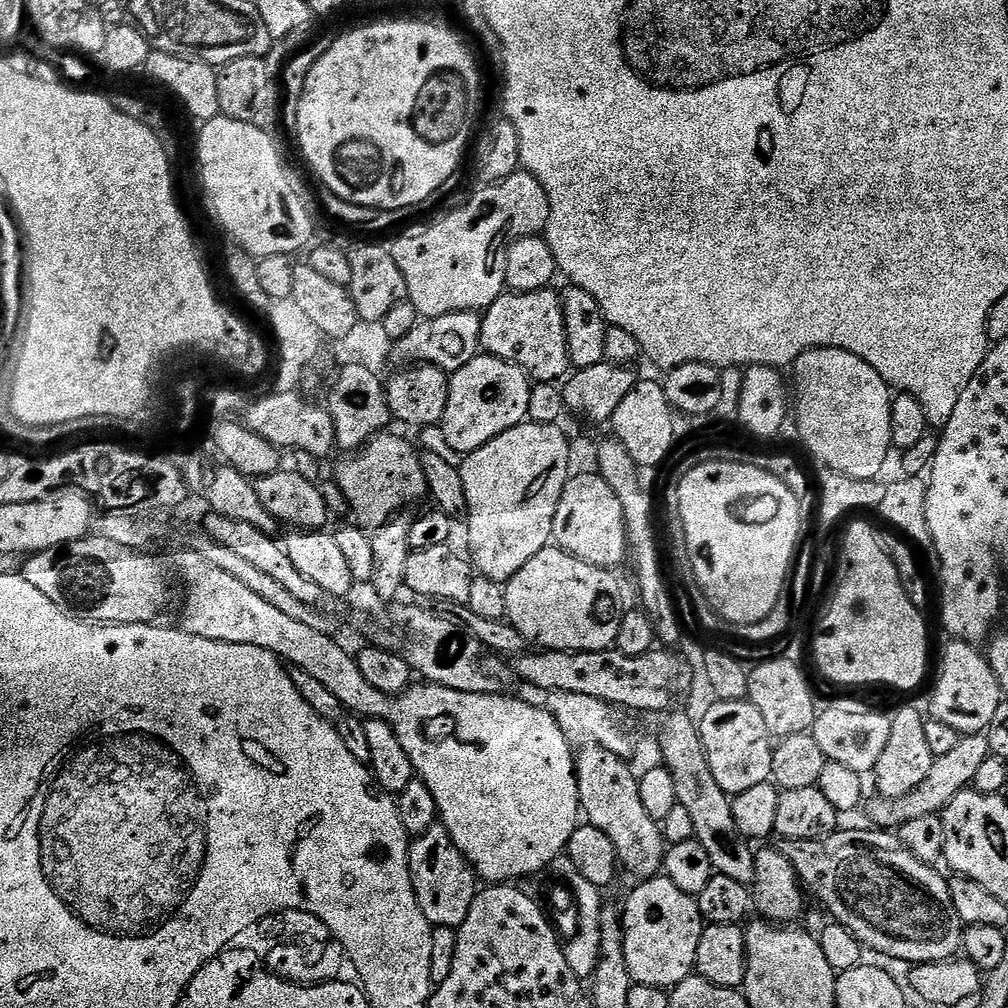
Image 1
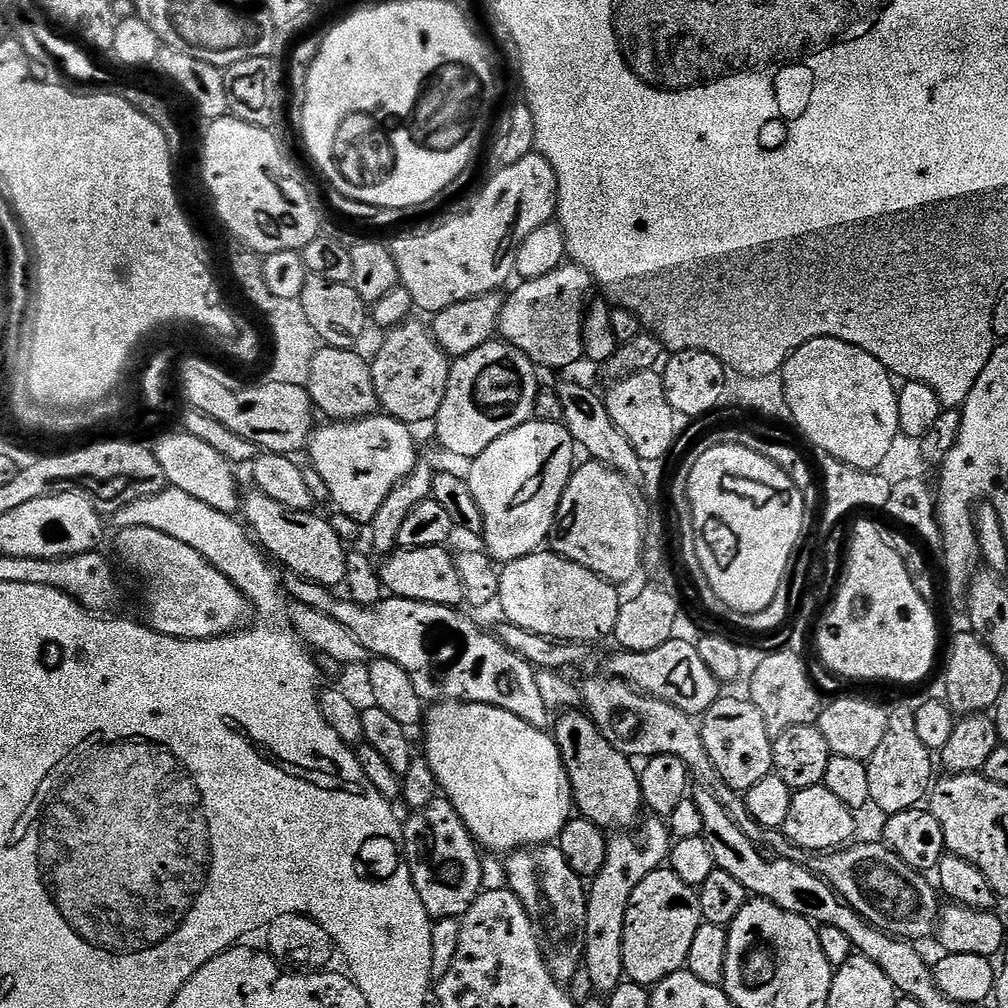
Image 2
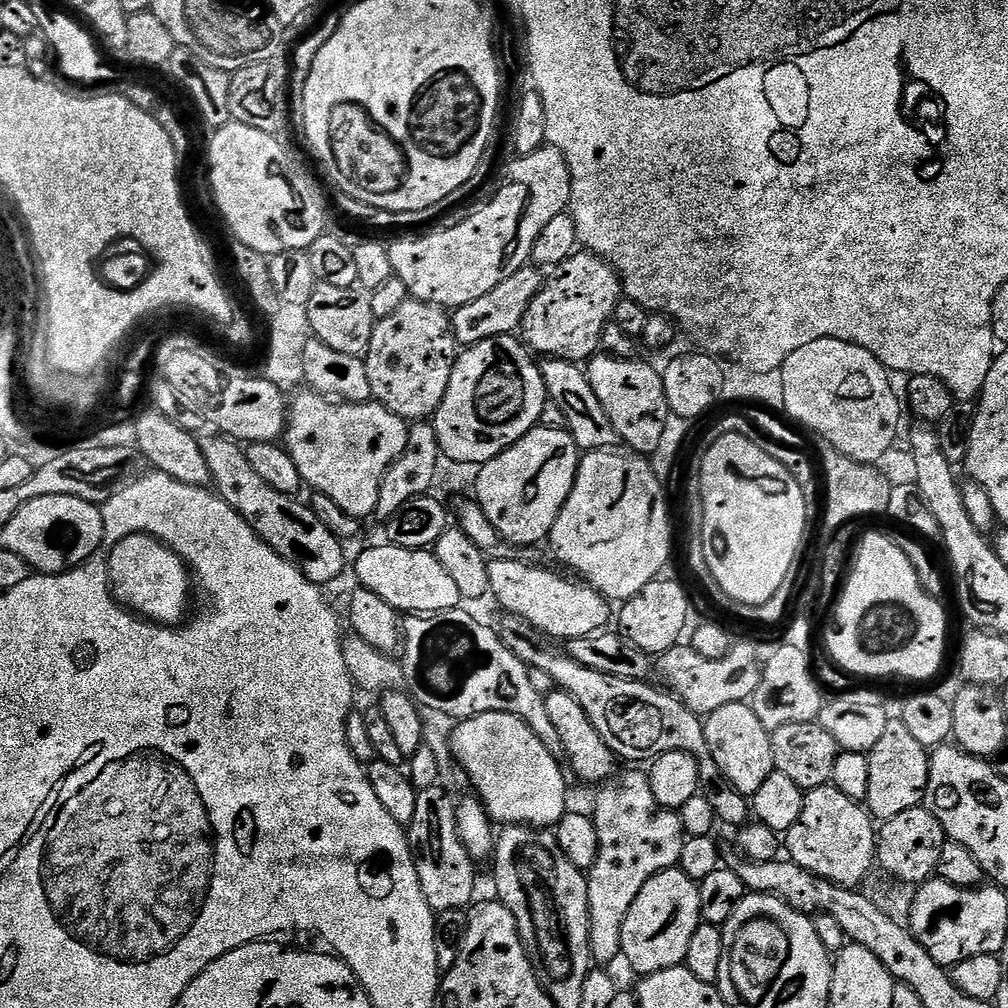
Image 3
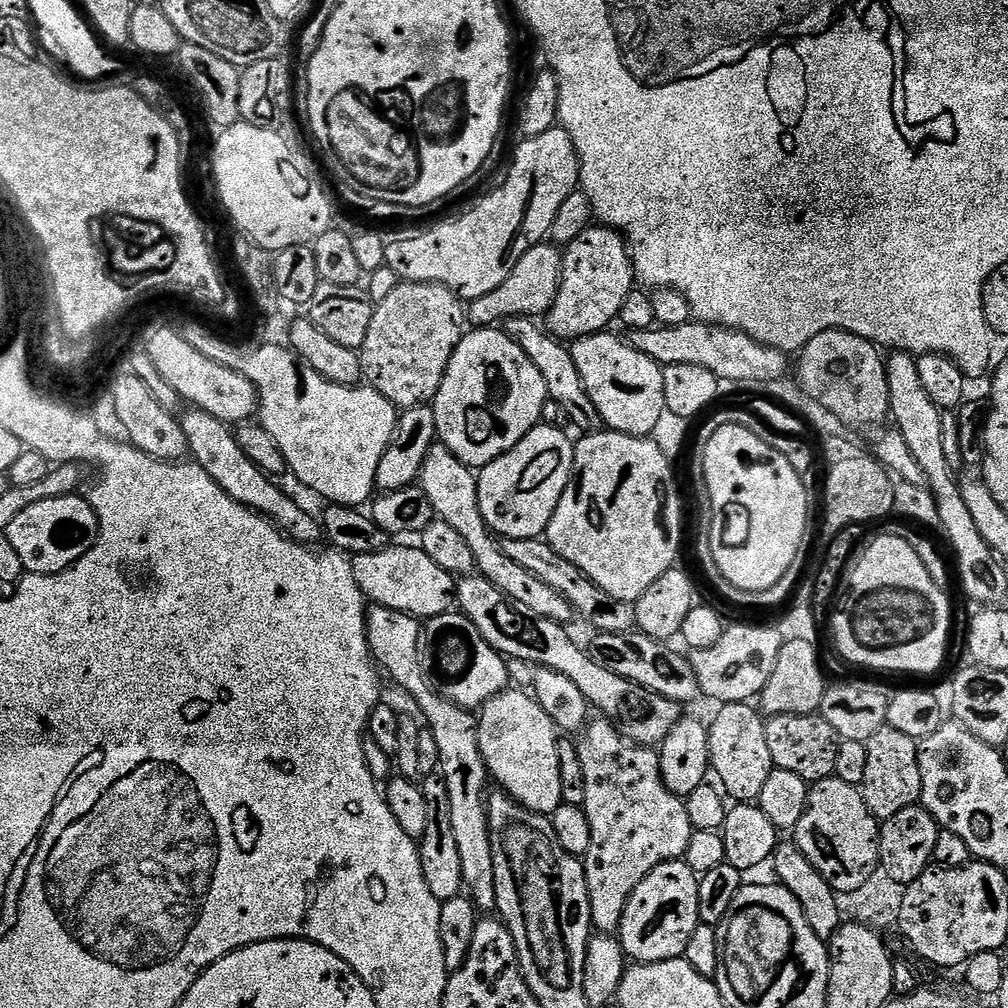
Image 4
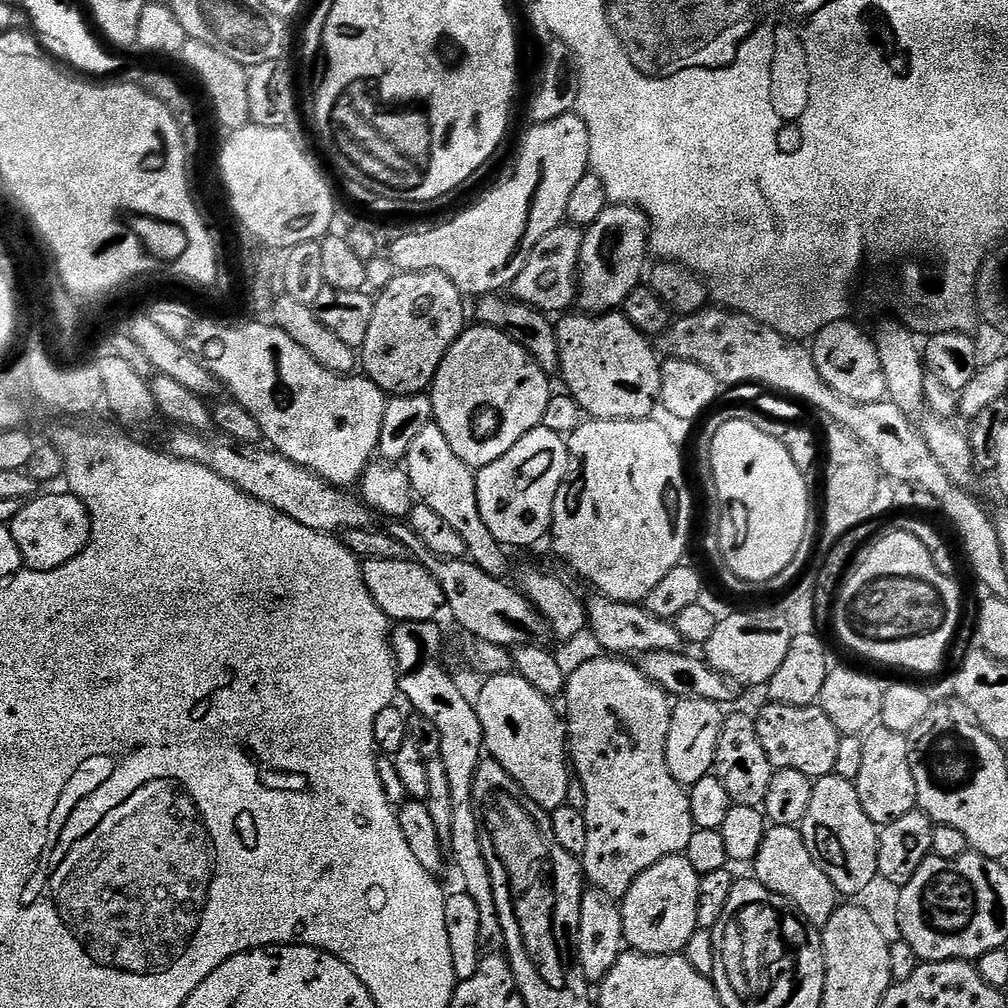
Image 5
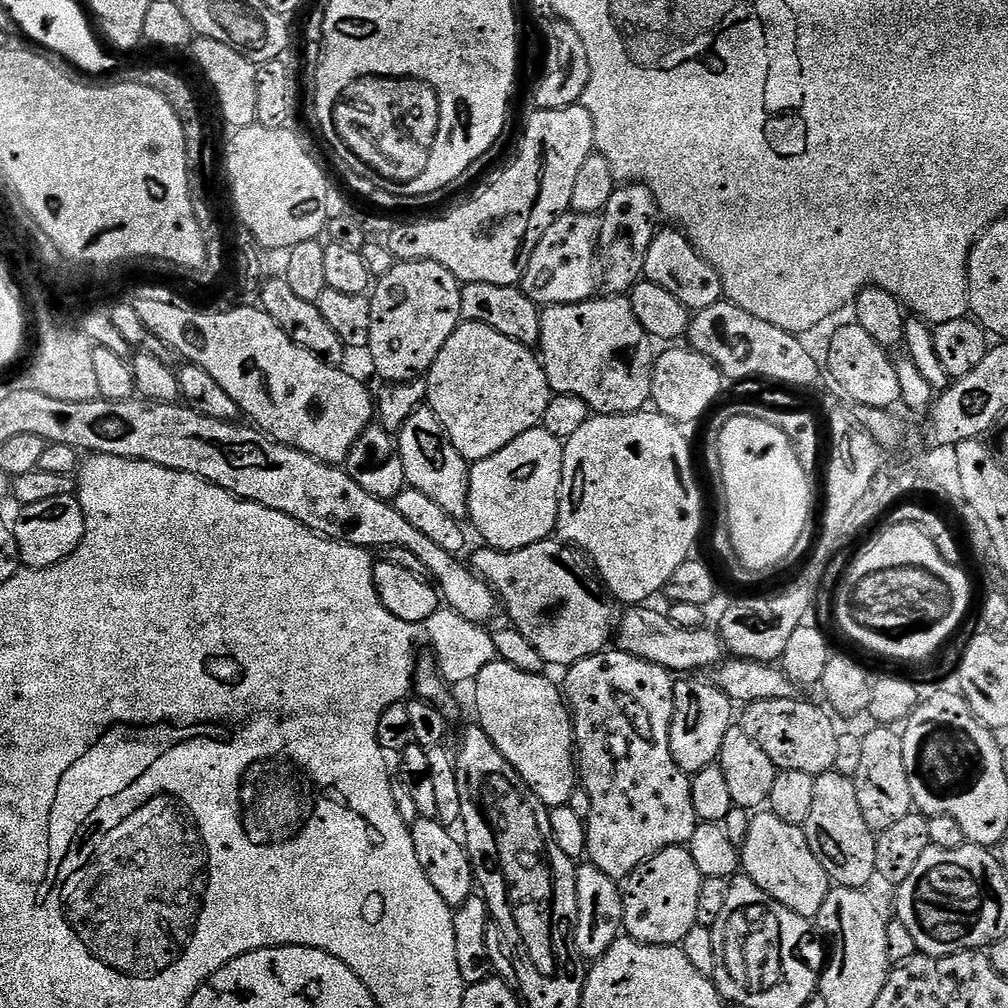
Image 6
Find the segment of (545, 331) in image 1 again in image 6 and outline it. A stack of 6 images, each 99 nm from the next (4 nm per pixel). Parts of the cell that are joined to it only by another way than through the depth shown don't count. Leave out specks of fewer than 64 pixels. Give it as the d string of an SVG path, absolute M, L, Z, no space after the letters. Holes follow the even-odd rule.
M624 182L619 186L616 186L613 190L613 194L610 196L609 202L606 204L602 215L600 216L600 243L602 245L602 288L605 293L608 294L628 294L631 293L632 288L638 283L644 274L644 267L646 266L646 250L650 250L650 242L654 242L656 233L658 231L658 223L661 219L660 207L656 204L654 194L648 188L647 184L638 184L635 182Z

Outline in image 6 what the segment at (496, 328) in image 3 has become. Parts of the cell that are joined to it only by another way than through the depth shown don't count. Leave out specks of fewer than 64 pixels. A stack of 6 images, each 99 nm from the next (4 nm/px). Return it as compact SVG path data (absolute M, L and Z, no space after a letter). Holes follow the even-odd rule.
M571 210L565 212L557 218L554 226L550 226L550 230L546 230L546 234L542 234L542 242L538 242L534 254L530 254L530 262L526 266L522 281L524 292L535 304L541 306L577 304L583 300L593 299L598 292L598 253L601 248L600 216Z

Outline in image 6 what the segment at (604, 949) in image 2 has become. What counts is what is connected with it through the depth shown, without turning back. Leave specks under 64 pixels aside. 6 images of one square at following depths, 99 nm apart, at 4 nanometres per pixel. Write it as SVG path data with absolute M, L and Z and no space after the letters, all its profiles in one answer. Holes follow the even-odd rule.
M605 650L596 652L592 656L582 658L578 663L567 669L562 683L562 691L566 697L566 703L572 713L572 730L574 733L574 748L578 753L578 780L590 794L590 814L586 821L588 826L588 850L586 853L587 863L598 866L602 874L617 882L627 881L638 866L642 866L654 854L658 854L667 848L687 846L690 838L694 838L694 830L698 823L694 814L694 802L690 798L690 786L692 785L689 773L684 772L674 762L674 754L670 750L670 726L674 714L674 683L673 673L668 672L662 666L654 662L646 662L642 658L634 658L634 654L626 654L619 650Z

